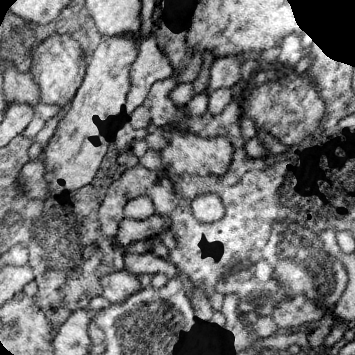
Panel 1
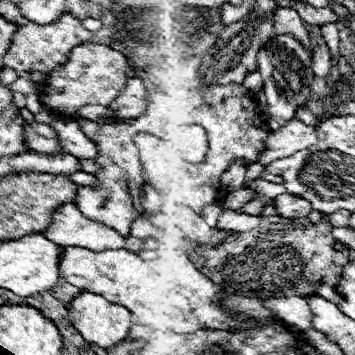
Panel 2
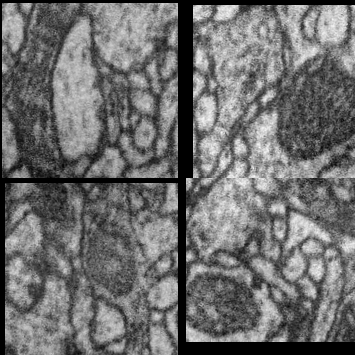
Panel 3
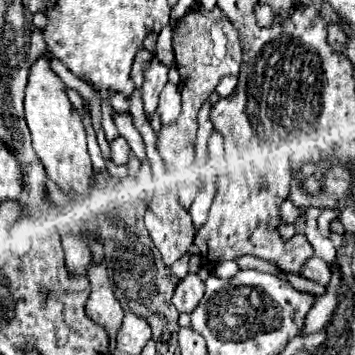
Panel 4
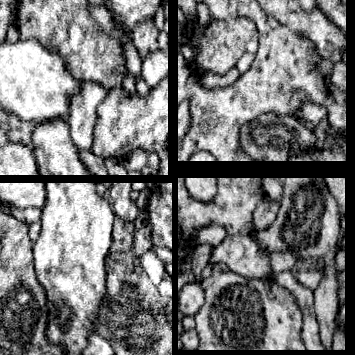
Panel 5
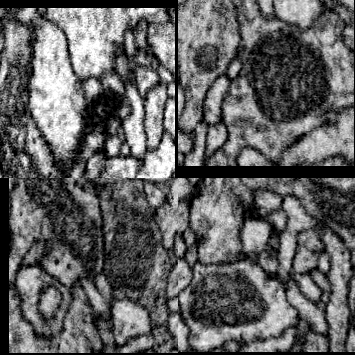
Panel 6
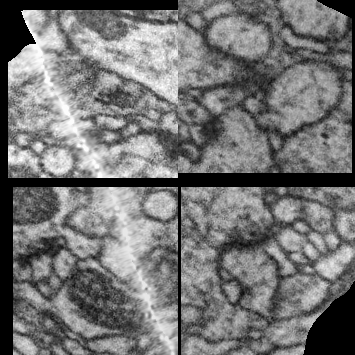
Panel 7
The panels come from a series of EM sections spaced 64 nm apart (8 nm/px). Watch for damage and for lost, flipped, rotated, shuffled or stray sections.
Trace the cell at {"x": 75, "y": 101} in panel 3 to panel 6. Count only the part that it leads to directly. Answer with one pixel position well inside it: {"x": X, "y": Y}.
{"x": 57, "y": 101}

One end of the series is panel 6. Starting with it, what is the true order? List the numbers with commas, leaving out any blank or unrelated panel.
6, 3, 4, 1, 2, 5, 7

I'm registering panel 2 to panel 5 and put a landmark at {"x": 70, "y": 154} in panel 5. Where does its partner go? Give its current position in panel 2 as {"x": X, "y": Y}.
{"x": 111, "y": 261}

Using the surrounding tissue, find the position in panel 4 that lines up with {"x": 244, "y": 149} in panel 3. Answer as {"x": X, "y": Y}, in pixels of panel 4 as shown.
{"x": 218, "y": 134}

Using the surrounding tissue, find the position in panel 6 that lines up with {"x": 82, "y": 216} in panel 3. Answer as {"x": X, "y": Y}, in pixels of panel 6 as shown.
{"x": 99, "y": 224}

